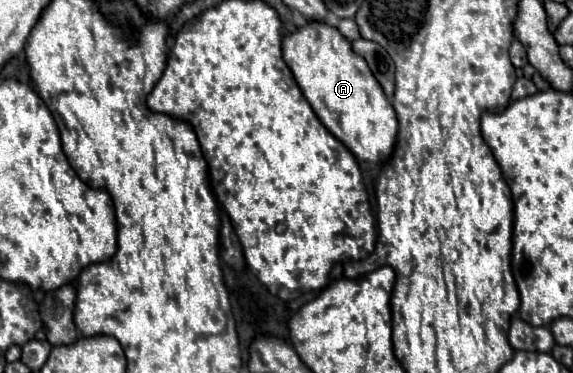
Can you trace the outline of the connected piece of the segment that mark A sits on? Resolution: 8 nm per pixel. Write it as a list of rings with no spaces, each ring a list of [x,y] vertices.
[[[308,21],[308,25],[284,37],[284,61],[292,69],[298,87],[312,105],[324,127],[342,141],[358,159],[382,163],[390,157],[398,121],[394,107],[360,55],[354,55],[352,43],[332,25]]]

